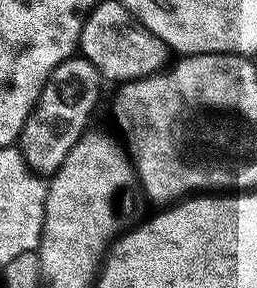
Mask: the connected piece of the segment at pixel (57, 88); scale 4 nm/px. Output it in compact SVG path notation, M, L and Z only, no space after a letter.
M83 57L62 61L62 65L50 73L34 109L26 117L18 140L20 156L32 174L51 177L64 164L70 149L74 149L77 141L89 130L88 122L100 99L100 86L102 80L98 69L94 69L89 59Z

